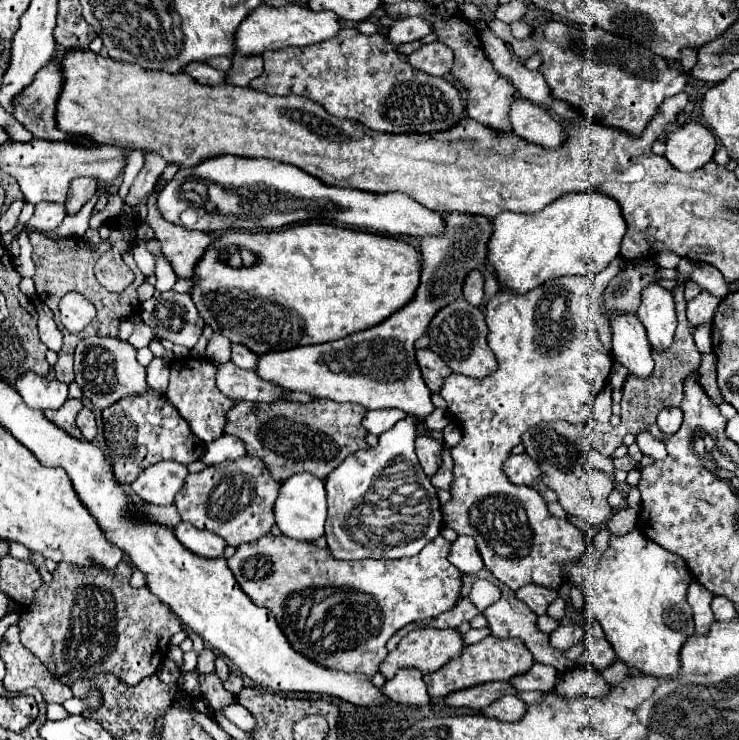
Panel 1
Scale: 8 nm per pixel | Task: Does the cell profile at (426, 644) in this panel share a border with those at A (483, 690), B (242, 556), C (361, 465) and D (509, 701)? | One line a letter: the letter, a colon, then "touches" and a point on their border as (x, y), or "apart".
A: apart
B: touches (381, 661)
C: apart
D: apart

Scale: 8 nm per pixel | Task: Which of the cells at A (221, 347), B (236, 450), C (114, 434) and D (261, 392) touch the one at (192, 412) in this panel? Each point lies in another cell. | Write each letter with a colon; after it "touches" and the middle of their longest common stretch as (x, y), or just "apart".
A: touches (211, 360)
B: touches (215, 439)
C: touches (184, 419)
D: touches (218, 388)

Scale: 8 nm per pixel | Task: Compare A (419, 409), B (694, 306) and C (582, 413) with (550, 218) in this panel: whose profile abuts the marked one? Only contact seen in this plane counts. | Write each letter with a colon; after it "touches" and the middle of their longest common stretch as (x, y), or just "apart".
A: touches (487, 241)
B: apart
C: touches (544, 284)

